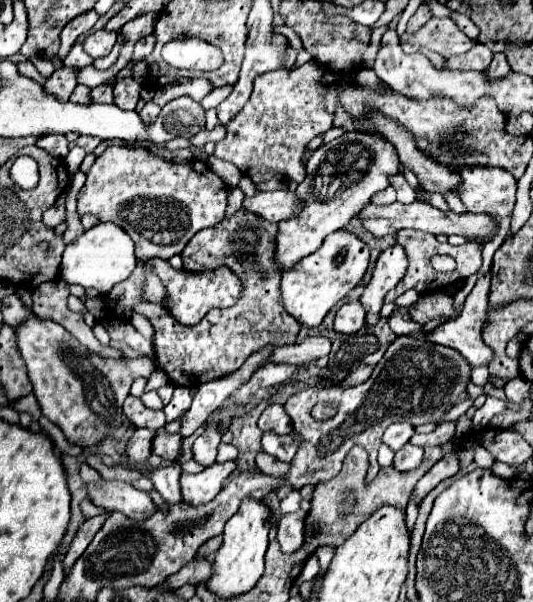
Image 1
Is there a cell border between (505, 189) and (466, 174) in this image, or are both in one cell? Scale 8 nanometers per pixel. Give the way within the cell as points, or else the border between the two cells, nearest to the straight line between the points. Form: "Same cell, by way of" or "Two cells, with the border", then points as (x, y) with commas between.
Same cell, by way of (502, 194)

